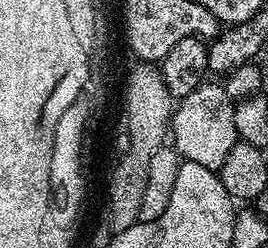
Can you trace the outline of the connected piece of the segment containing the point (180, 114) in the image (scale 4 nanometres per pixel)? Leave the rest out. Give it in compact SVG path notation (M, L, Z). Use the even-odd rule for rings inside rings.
M223 83L199 84L189 96L183 97L175 105L170 125L170 140L176 152L184 160L198 162L198 166L206 166L210 171L219 173L226 162L226 154L234 150L238 142L234 130L234 110L236 104L228 96Z

